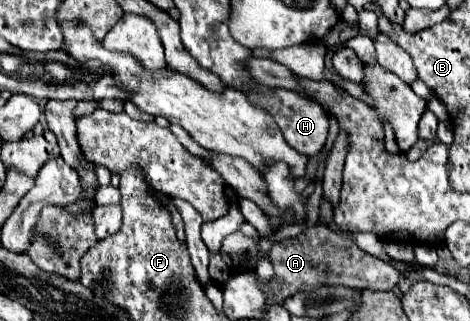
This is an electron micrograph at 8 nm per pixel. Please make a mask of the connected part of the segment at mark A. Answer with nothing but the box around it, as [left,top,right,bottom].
[267,225,401,305]

